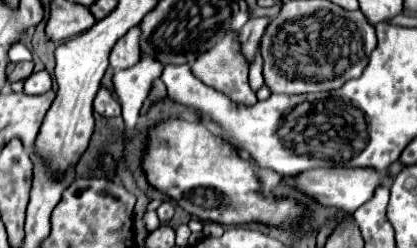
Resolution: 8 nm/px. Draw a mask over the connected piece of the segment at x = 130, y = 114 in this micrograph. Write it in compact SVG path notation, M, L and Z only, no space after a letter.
M143 54L133 68L117 70L113 74L113 92L123 106L123 120L127 130L133 130L151 84L161 76L161 70L163 64L159 60Z

